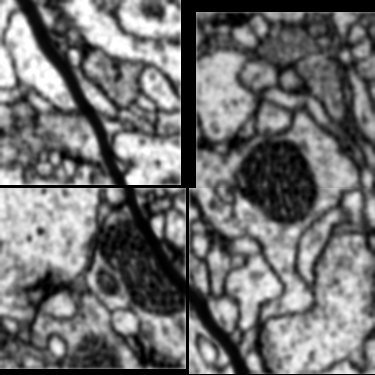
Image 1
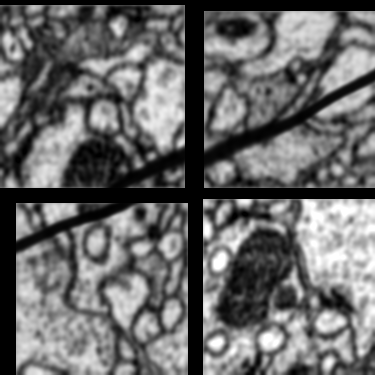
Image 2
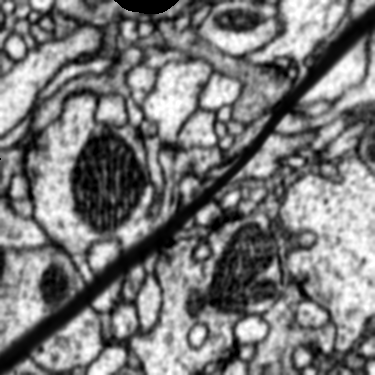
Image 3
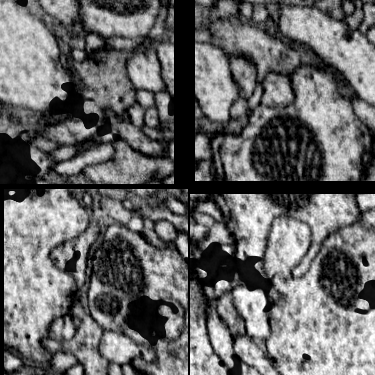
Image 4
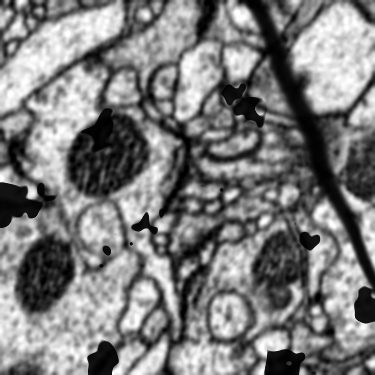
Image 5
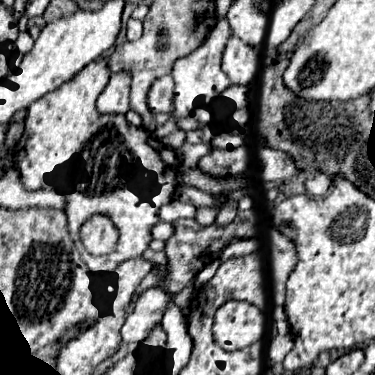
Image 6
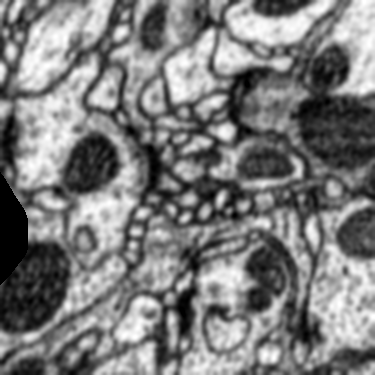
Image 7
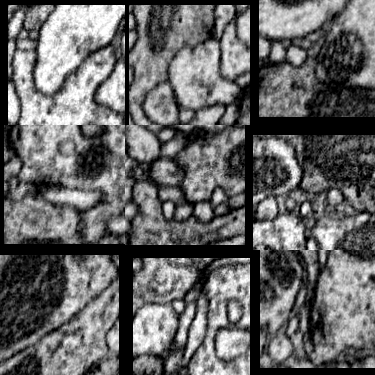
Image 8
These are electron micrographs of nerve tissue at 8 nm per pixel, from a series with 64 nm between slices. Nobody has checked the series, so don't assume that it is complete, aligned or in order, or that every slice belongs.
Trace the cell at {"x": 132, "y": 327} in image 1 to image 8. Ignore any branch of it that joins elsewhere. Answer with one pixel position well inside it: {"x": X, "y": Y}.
{"x": 279, "y": 350}

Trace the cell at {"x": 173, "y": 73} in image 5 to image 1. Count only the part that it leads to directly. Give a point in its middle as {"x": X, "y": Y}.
{"x": 258, "y": 76}

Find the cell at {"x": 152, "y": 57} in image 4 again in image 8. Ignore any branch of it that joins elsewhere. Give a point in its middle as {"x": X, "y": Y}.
{"x": 237, "y": 59}

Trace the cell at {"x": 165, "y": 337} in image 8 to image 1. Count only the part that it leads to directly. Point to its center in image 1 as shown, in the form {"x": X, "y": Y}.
{"x": 252, "y": 285}

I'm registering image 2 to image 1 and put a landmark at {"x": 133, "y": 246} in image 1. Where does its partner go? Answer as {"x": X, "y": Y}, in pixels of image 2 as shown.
{"x": 260, "y": 257}

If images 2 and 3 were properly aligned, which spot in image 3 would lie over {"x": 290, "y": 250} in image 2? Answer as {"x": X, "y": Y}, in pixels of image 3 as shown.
{"x": 272, "y": 240}

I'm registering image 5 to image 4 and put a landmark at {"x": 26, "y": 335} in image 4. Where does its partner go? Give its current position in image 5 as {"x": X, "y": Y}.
{"x": 365, "y": 329}

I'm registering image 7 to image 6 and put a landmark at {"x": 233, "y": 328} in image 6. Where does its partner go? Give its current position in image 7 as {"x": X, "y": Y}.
{"x": 219, "y": 327}

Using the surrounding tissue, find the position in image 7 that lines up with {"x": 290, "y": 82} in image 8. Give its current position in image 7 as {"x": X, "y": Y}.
{"x": 281, "y": 91}

